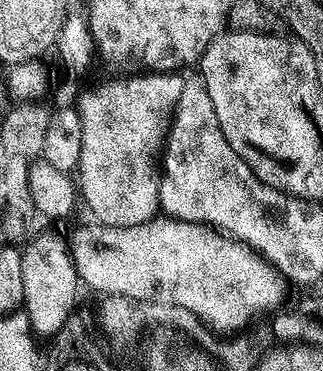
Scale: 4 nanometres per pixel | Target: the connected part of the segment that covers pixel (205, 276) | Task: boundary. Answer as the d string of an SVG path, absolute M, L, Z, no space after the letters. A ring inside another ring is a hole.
M153 218L129 228L106 228L102 224L88 222L85 228L73 234L70 253L83 287L85 284L96 292L104 292L105 297L124 296L127 300L151 300L182 306L220 334L245 329L242 327L255 318L256 312L264 312L284 300L284 277L259 253L207 226L187 224L183 220Z

